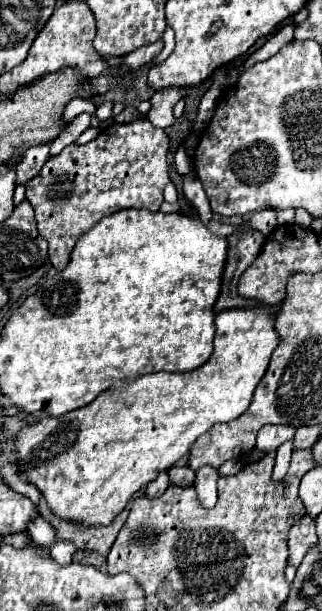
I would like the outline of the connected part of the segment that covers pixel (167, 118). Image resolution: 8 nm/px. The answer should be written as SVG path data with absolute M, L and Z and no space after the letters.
M165 88L163 92L155 92L151 96L151 110L147 114L149 122L157 128L167 128L175 122L173 118L173 106L181 100L181 94L179 94L179 88Z

